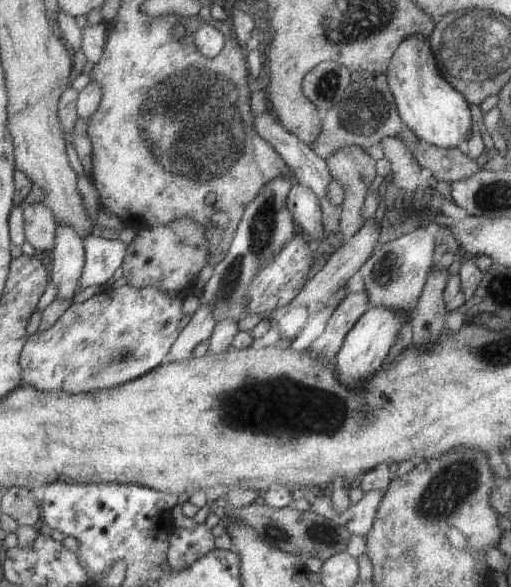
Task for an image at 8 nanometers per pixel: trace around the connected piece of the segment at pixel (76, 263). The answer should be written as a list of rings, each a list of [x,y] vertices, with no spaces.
[[[56,225],[51,277],[57,287],[57,298],[68,300],[73,299],[79,291],[86,250],[82,237],[71,226]]]

